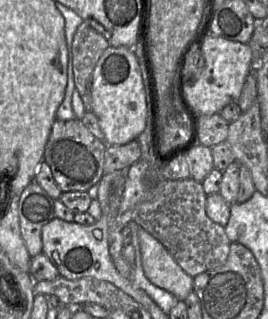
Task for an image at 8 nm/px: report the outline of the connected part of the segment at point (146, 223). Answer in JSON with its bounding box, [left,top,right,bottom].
[132,178,231,277]

